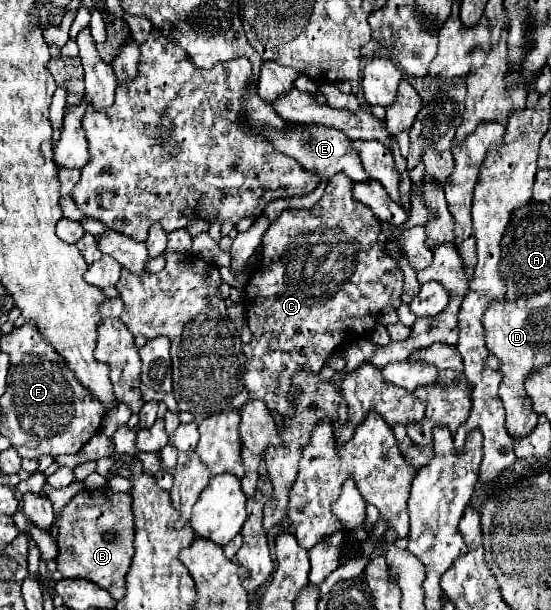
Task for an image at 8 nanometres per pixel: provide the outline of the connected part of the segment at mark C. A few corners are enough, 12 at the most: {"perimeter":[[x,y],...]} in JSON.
{"perimeter":[[333,175],[283,211],[245,287],[250,399],[283,417],[401,305],[381,221]]}

